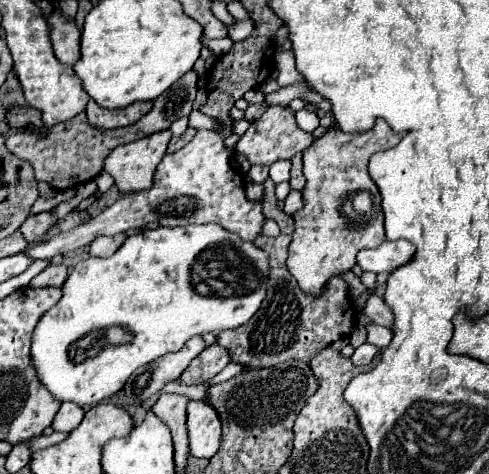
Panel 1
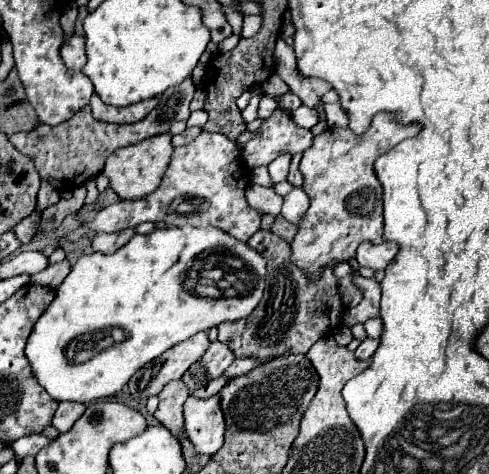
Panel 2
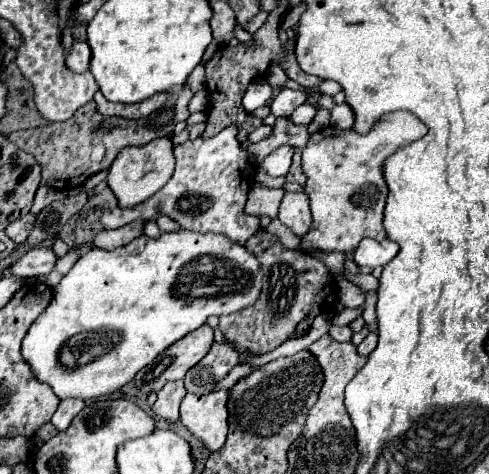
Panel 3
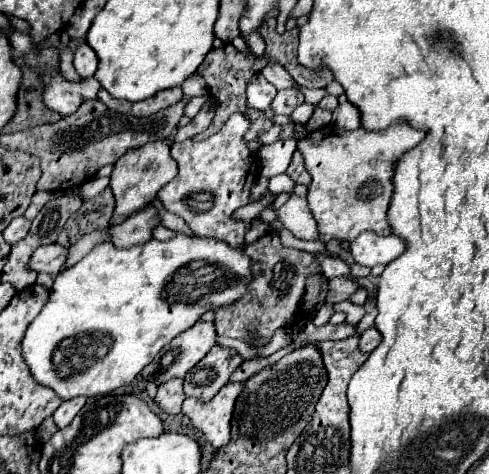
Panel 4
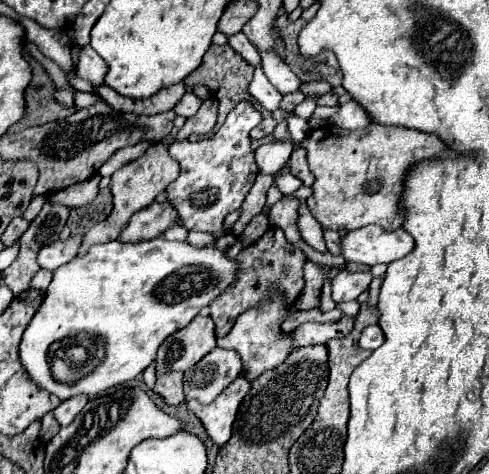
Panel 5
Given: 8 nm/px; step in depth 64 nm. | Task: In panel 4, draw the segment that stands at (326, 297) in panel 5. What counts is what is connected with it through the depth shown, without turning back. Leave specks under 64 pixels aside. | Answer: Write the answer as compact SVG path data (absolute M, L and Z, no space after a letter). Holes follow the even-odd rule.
M325 302L315 313L312 321L316 326L322 326L329 322L334 312L334 307L331 306L331 303Z

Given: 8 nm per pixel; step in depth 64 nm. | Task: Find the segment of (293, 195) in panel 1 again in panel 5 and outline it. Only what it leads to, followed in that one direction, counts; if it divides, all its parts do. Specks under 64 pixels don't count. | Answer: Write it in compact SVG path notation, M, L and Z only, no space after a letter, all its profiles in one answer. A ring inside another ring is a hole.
M300 202L298 206L298 220L296 220L298 232L302 236L302 240L312 246L318 252L326 252L326 244L324 244L324 236L322 236L322 226L316 222L316 218L310 214L306 202Z

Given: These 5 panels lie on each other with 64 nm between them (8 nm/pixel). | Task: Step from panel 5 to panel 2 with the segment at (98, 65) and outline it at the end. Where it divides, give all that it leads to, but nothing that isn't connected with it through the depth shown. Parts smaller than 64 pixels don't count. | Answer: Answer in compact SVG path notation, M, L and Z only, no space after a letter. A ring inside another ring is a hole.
M72 36L68 42L64 40L60 46L60 56L64 64L70 70L80 70L86 64L86 50L84 50L84 38L82 36Z

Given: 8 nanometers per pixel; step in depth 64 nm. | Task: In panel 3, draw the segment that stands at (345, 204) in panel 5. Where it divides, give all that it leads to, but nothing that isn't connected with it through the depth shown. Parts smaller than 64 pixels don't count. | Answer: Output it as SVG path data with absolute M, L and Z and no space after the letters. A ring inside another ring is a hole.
M406 110L382 116L368 134L358 134L354 130L322 130L312 134L308 146L302 150L302 170L308 178L304 192L310 198L312 224L300 238L300 252L310 256L320 252L350 254L362 238L384 240L382 216L388 186L382 176L382 162L396 152L396 148L418 138L420 120Z

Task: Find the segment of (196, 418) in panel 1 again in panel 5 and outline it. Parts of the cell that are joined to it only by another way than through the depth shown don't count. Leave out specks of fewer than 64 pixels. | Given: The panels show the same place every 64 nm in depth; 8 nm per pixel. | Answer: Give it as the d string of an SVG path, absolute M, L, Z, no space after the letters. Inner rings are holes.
M236 378L212 404L200 404L198 400L186 400L188 410L196 414L196 418L206 428L208 436L216 446L222 446L232 436L232 424L240 406L240 400L250 390L250 382L246 378Z

